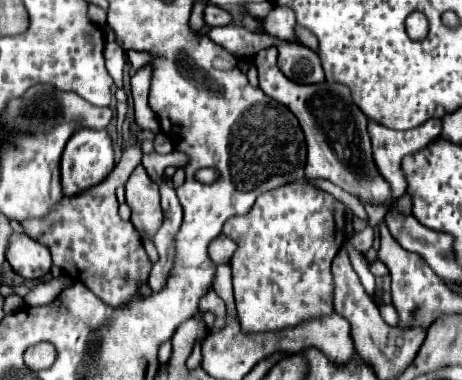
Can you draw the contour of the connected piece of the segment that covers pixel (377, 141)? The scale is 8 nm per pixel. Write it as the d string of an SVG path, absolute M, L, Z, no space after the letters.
M428 119L424 125L420 125L416 129L408 129L408 131L394 131L394 129L386 129L384 125L380 125L376 121L368 121L368 133L370 133L370 139L372 139L374 163L376 163L378 171L380 171L380 175L390 183L392 199L398 199L408 189L408 181L406 181L404 171L402 171L402 159L406 155L410 155L410 153L416 153L416 151L424 149L434 139L438 139L440 133L442 133L442 121L440 119Z

